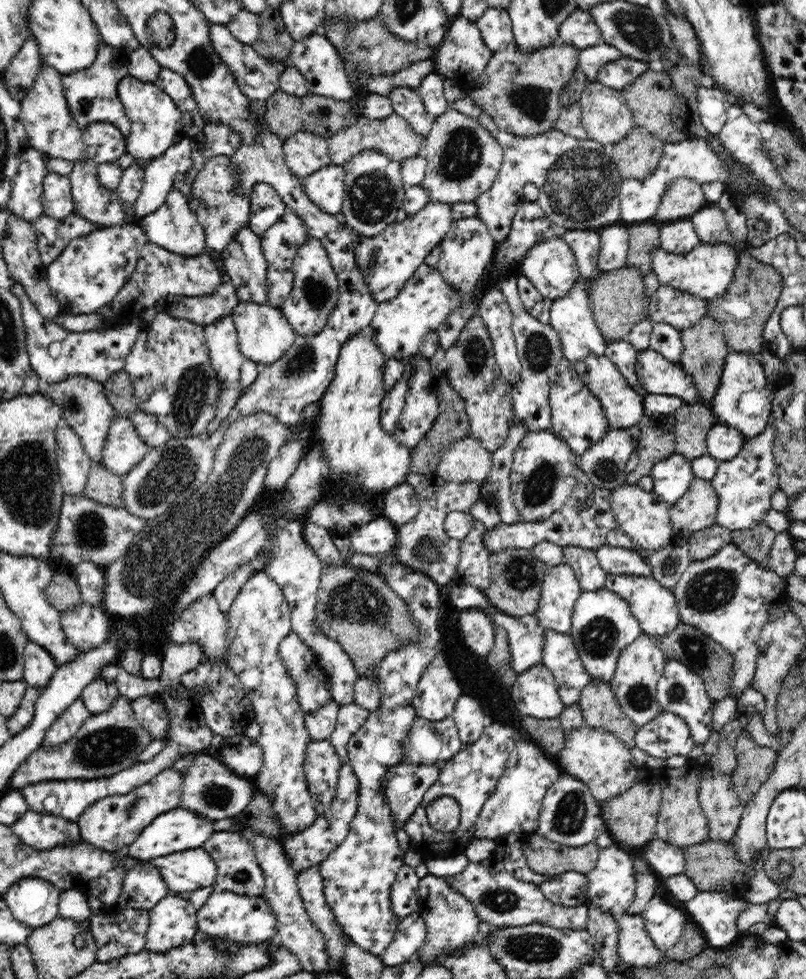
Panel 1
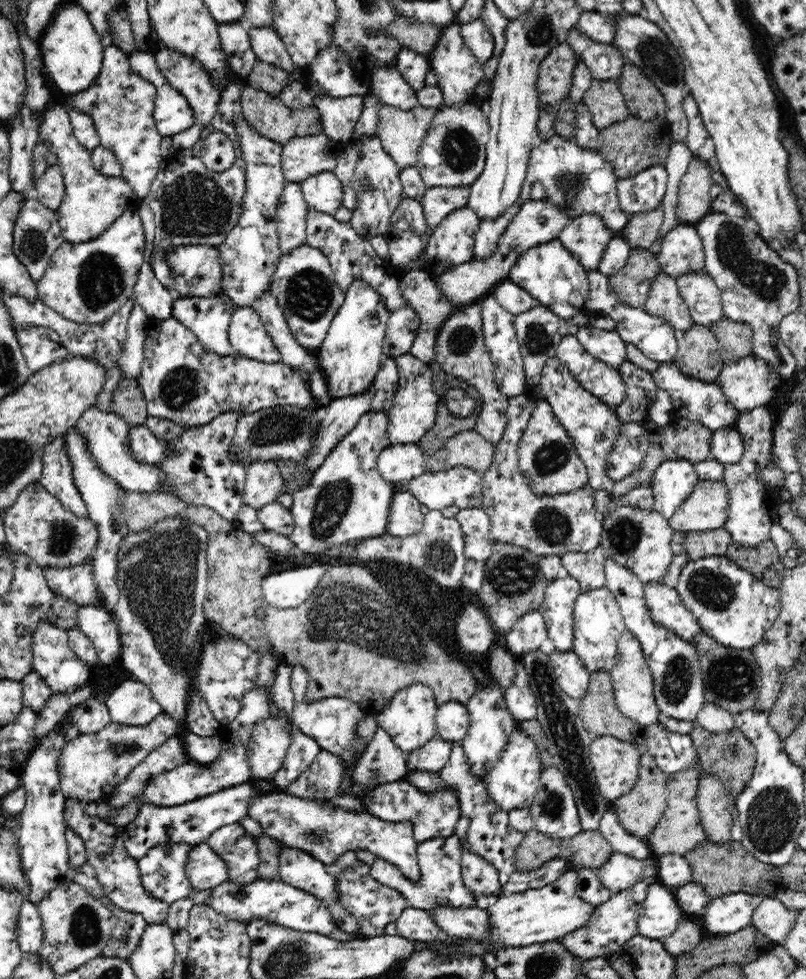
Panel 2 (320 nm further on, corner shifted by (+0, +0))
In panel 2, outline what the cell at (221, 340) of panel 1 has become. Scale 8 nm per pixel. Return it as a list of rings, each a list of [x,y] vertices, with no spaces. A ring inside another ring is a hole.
[[[225,294],[210,298],[180,298],[172,302],[172,317],[190,329],[204,348],[228,356],[232,352],[229,326],[235,304]]]

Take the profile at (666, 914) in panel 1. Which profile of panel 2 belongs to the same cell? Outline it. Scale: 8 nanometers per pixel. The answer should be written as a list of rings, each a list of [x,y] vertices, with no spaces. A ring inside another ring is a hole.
[[[658,881],[648,883],[637,922],[638,934],[661,940],[670,936],[687,918],[686,912],[677,904],[673,889]]]

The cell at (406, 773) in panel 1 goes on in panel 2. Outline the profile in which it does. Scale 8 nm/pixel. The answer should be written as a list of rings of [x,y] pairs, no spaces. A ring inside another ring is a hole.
[[[437,737],[429,740],[424,746],[407,753],[407,768],[440,773],[450,763],[452,745],[452,742]]]

